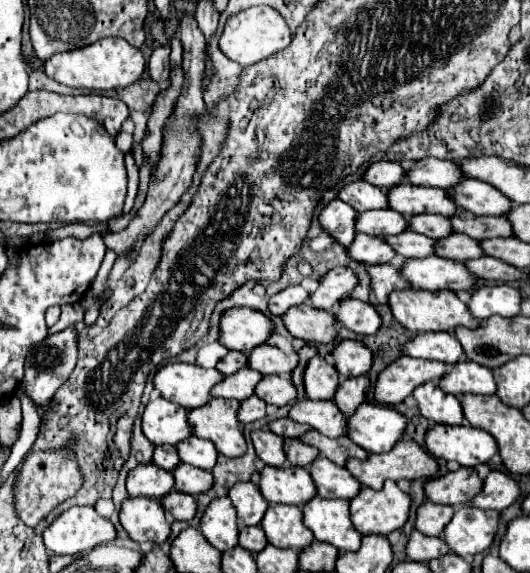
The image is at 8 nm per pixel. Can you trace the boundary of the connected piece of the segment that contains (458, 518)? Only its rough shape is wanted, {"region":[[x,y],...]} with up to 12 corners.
{"region":[[466,504],[456,510],[444,540],[458,556],[492,544],[498,510]]}

